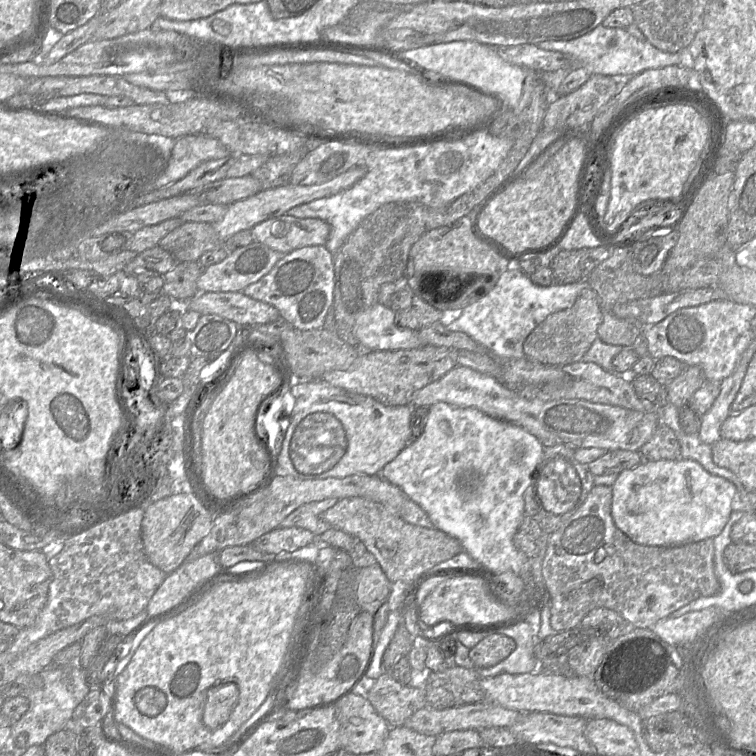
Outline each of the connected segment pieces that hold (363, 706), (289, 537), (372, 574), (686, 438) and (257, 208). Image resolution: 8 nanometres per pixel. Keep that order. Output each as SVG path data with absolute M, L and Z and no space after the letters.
M351 690L333 704L340 724L340 749L352 754L379 752L391 726L377 713L365 694Z
M277 527L257 538L249 545L261 553L278 555L306 547L314 542L314 537L313 533L303 528Z
M377 563L357 568L356 598L360 610L373 615L373 650L375 650L387 622L388 599L392 584Z
M677 432L681 447L681 458L698 462L709 473L720 476L732 482L739 495L739 500L755 500L755 493L746 491L738 477L730 470L716 465L712 459L711 445L701 441L698 434Z
M356 165L335 178L321 184L293 185L285 183L270 189L261 190L255 195L228 205L224 217L220 221L210 224L213 226L219 239L223 242L242 230L251 230L256 224L262 221L286 214L289 209L295 206L309 203L319 198L332 196L343 190L349 189L361 180L366 173L367 169L364 165Z

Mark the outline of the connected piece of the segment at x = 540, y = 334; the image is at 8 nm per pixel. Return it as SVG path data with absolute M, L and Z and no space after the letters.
M584 288L572 307L554 312L540 323L523 344L525 357L544 365L566 365L581 361L595 339L602 323L602 309L597 293Z

